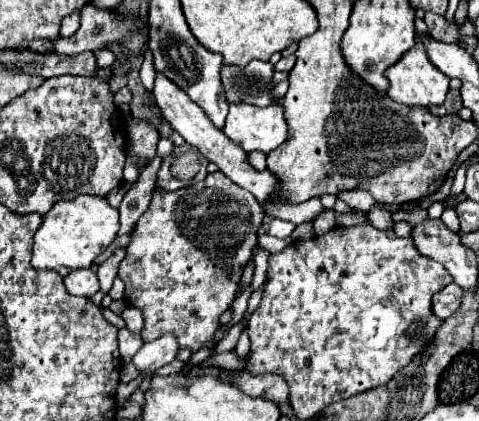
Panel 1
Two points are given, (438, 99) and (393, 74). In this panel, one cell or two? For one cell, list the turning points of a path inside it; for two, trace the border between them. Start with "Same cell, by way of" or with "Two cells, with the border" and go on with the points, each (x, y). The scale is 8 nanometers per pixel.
Same cell, by way of (423, 76)

